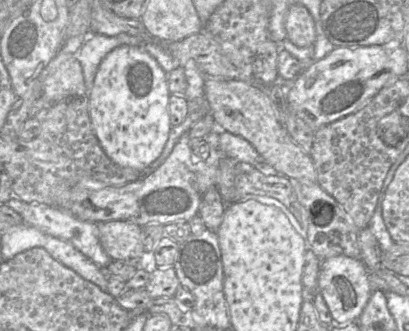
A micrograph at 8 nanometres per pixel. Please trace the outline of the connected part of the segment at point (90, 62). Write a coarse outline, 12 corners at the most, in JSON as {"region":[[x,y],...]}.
{"region":[[92,33],[77,53],[87,93],[103,58],[121,45],[139,46],[155,41],[121,33]]}

